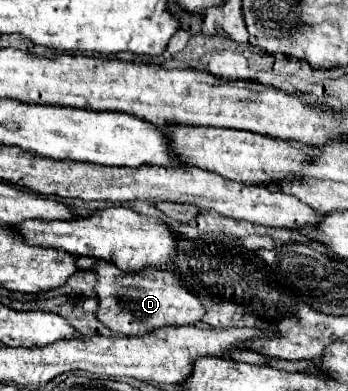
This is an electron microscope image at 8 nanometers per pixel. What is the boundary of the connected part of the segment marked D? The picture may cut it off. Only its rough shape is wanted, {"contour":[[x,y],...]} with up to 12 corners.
{"contour":[[96,266],[96,316],[144,336],[204,318],[174,268]]}

